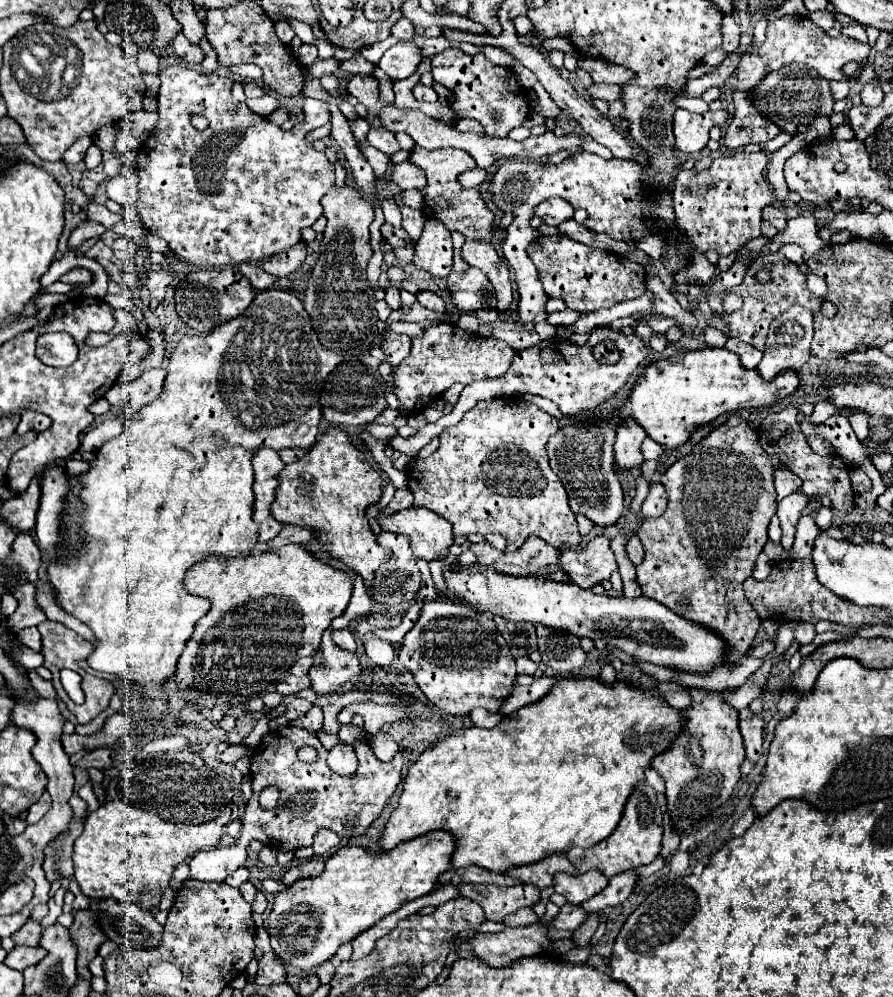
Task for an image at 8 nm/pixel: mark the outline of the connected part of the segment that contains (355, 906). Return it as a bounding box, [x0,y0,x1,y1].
[270,830,456,968]

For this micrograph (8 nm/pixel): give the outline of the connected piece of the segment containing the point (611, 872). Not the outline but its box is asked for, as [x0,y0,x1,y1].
[567,782,662,876]

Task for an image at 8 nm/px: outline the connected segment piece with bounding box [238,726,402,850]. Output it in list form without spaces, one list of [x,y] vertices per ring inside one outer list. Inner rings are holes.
[[[296,726],[270,730],[252,754],[250,776],[254,796],[246,804],[238,842],[246,840],[250,844],[250,840],[260,840],[262,844],[274,846],[278,850],[298,850],[312,844],[312,836],[318,828],[332,828],[336,834],[348,838],[356,828],[372,824],[400,782],[402,756],[398,754],[394,760],[382,762],[364,742],[356,742],[356,750],[360,762],[358,774],[354,778],[342,778],[328,768],[328,750],[322,746],[316,732]],[[306,744],[318,750],[318,760],[312,764],[306,764],[296,756],[298,748]],[[270,784],[280,788],[280,800],[274,810],[262,810],[258,804],[258,794]]]

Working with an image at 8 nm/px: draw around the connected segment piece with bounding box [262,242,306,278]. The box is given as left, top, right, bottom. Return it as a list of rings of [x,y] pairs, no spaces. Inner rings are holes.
[[[298,242],[296,246],[288,248],[286,252],[280,252],[278,256],[272,256],[268,260],[262,262],[264,272],[276,276],[276,278],[284,278],[288,274],[292,274],[306,258],[306,246],[302,242]]]

